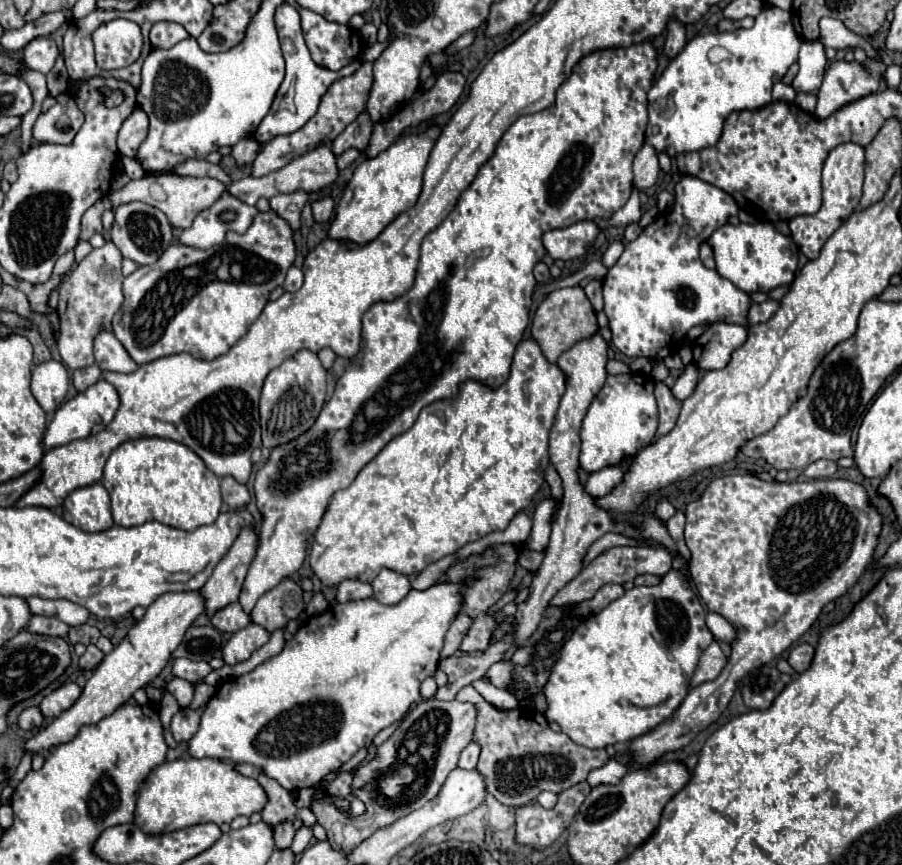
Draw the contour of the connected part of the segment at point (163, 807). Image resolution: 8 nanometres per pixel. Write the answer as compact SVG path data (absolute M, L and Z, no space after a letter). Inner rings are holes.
M179 758L173 762L163 762L157 766L149 778L145 780L145 786L139 790L137 798L137 808L135 808L135 824L145 832L145 834L163 834L163 832L173 832L181 830L187 826L203 824L203 822L215 822L217 826L229 824L237 816L251 816L253 812L261 812L267 804L267 794L265 788L249 776L243 776L233 764L221 762L217 758Z

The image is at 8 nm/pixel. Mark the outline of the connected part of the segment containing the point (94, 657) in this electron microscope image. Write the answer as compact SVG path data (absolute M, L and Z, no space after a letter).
M89 644L87 646L87 652L79 658L79 670L81 672L87 672L87 670L93 670L101 660L103 660L103 652L95 646L95 644Z

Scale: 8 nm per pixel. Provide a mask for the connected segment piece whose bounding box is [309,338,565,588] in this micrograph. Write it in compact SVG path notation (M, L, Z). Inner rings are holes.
M533 338L529 340L523 340L517 350L515 350L515 356L513 356L513 364L511 364L511 374L507 378L507 382L503 386L499 386L497 390L491 390L489 386L483 386L479 382L463 382L461 384L461 390L459 390L459 396L455 400L441 400L441 402L433 402L429 406L425 406L419 414L419 418L415 420L415 424L399 434L397 438L393 438L359 474L357 478L353 480L351 486L347 486L345 490L339 490L331 502L329 502L329 508L323 516L323 522L321 526L317 528L315 532L315 540L311 544L311 550L309 550L309 562L311 562L311 570L313 574L323 582L323 586L337 586L341 584L343 580L361 580L361 582L373 582L373 578L381 572L381 568L389 568L389 570L395 570L399 574L405 574L405 576L411 576L411 574L419 574L423 568L427 568L429 564L457 552L459 548L463 548L465 544L469 542L475 542L483 536L487 536L489 532L495 532L495 530L505 530L509 526L509 522L513 520L513 516L523 510L525 506L529 506L531 498L535 496L535 492L541 488L543 484L543 474L545 474L545 468L549 464L549 430L551 430L551 424L553 424L553 418L555 418L555 412L557 412L557 406L559 406L559 400L561 400L561 394L565 392L565 374L559 370L557 364L549 364L545 360L545 356L541 354L537 342Z

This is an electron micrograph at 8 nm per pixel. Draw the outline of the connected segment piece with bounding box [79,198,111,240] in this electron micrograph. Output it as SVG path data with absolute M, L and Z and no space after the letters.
M101 198L99 202L95 202L95 204L83 214L79 240L89 240L95 232L101 230L101 214L103 214L105 210L109 210L109 208L111 208L111 200L109 200L109 198Z

